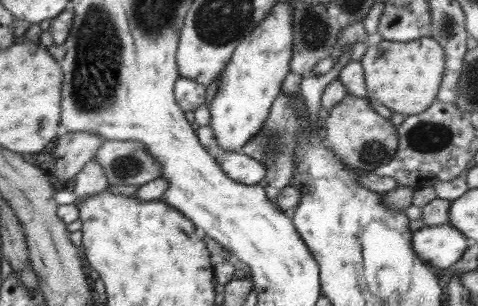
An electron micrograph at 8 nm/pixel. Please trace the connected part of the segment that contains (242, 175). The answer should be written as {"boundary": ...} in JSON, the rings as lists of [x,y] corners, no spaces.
{"boundary":[[[220,150],[214,157],[221,169],[227,173],[227,176],[236,181],[254,185],[260,183],[266,177],[266,167],[260,161],[244,153]]]}

